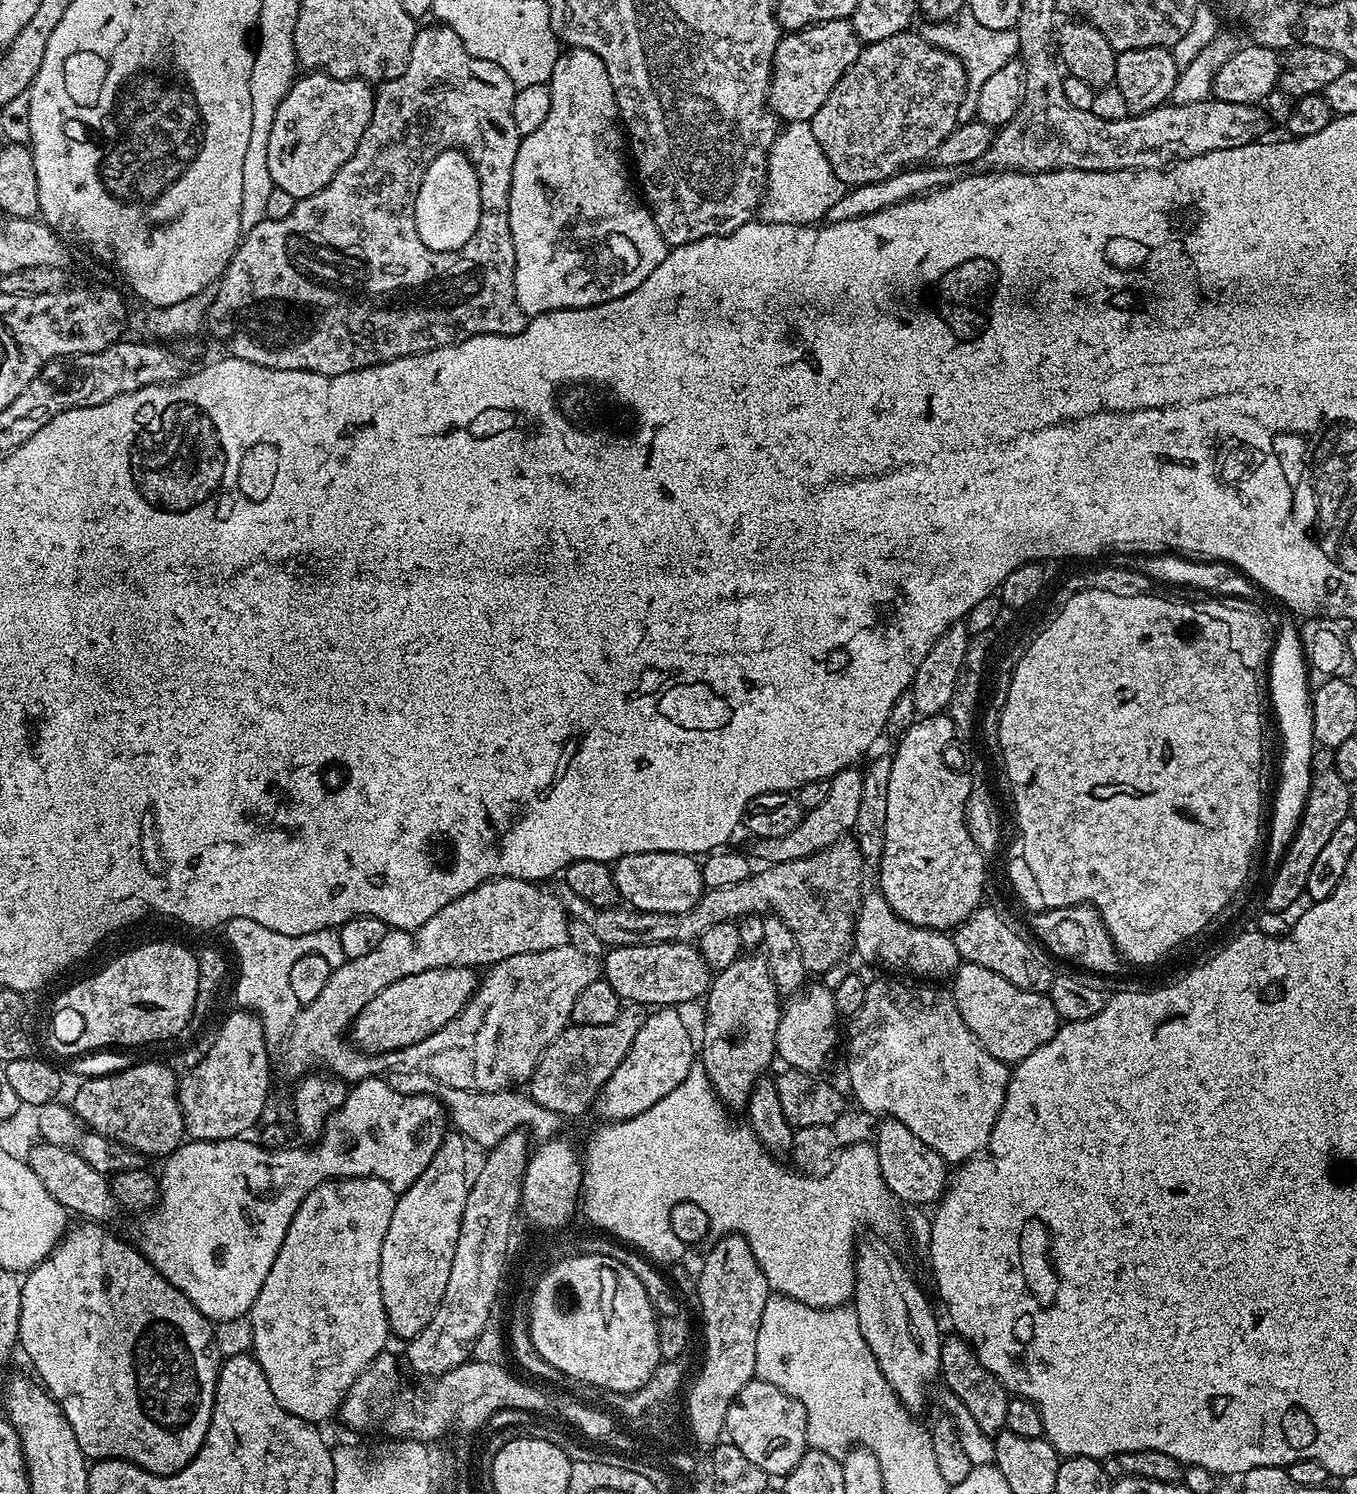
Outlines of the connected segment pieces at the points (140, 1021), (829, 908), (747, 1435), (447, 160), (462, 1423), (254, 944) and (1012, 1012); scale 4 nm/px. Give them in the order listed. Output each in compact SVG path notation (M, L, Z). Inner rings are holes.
M152 940L116 956L101 972L72 984L52 1004L52 1048L56 1052L88 1052L107 1044L148 1044L172 1036L188 1024L200 1000L197 953L172 940Z
M845 838L834 842L828 848L816 852L806 858L798 858L781 864L770 864L753 871L742 882L734 886L718 886L707 889L690 910L678 914L662 914L661 912L638 912L628 906L613 906L610 908L595 907L586 899L579 897L563 880L555 885L554 891L563 906L564 911L573 920L588 924L602 945L616 947L626 944L656 944L674 943L676 941L696 942L704 930L714 923L738 921L748 913L771 914L782 918L786 926L790 926L790 934L794 934L794 942L798 942L798 950L802 954L802 962L809 973L823 974L832 967L839 965L843 956L853 951L853 936L855 934L856 915L859 912L864 886L864 867L866 861L860 855L855 839Z
M759 1378L744 1384L736 1395L724 1416L724 1432L730 1443L738 1446L738 1450L742 1450L742 1454L746 1454L746 1458L750 1458L750 1462L754 1462L754 1466L769 1478L787 1476L810 1447L806 1410L802 1402Z
M447 148L445 152L438 154L438 158L428 161L428 167L424 169L422 186L418 186L414 222L418 238L422 238L422 242L426 242L430 250L449 252L466 246L474 230L478 230L481 210L478 174L466 153L459 148Z
M388 1355L377 1356L368 1369L348 1387L338 1416L350 1427L376 1428L381 1424L398 1438L433 1442L439 1436L447 1437L455 1424L461 1428L461 1433L472 1432L503 1408L517 1408L526 1414L536 1414L537 1385L527 1379L524 1381L511 1376L504 1369L506 1367L503 1363L487 1364L472 1360L451 1368L433 1383L436 1385L432 1388L432 1401L428 1401L426 1397L400 1385L400 1368L395 1358Z
M234 918L223 925L222 932L230 944L238 964L236 1000L239 1007L252 1012L263 1026L264 1041L270 1056L283 1051L299 1012L298 1004L290 989L290 969L304 954L317 953L328 961L331 969L345 963L341 936L337 929L323 928L305 936L279 934L259 925L252 918Z
M961 963L950 982L952 1001L958 1006L958 1014L962 1014L962 1022L966 1022L987 1052L1009 1066L1015 1066L1026 1054L1034 1054L1038 1046L1050 1042L1062 1023L1045 993L1022 990L1002 978L1002 974L986 970L986 966Z

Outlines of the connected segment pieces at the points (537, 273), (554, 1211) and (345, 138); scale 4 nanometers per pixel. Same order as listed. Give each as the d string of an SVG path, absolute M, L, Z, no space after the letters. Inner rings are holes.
M569 47L561 51L560 57L554 62L550 87L552 89L550 114L546 114L546 122L542 122L542 126L538 126L534 134L521 139L518 158L514 158L514 174L508 195L510 234L514 242L514 290L518 306L530 318L559 308L589 308L595 304L601 304L604 300L612 300L615 296L625 296L630 290L642 286L646 278L650 278L658 262L666 258L670 247L662 238L652 213L648 210L648 205L643 203L641 197L634 191L629 165L628 168L624 165L626 136L622 131L621 121L618 119L620 107L616 105L616 91L610 82L610 74L606 74L606 66L602 58L598 58L598 54L585 48Z
M548 1138L535 1145L524 1168L524 1179L520 1182L520 1208L532 1224L540 1228L560 1230L567 1220L578 1212L578 1197L582 1192L582 1164L578 1152L561 1138Z
M319 70L309 71L292 81L266 146L270 178L276 186L298 200L318 194L354 154L370 122L374 88L366 80L339 80Z

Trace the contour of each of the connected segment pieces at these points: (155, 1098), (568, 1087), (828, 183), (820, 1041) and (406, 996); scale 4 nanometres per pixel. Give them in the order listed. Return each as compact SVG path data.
M136 1064L133 1068L124 1068L109 1076L92 1076L89 1080L82 1081L76 1088L76 1097L70 1100L70 1107L81 1125L102 1134L108 1140L140 1152L146 1158L167 1158L186 1140L182 1110L176 1097L177 1083L177 1073L172 1073L164 1064Z
M629 1003L621 1007L619 1016L608 1024L578 1024L558 1033L540 1055L532 1078L526 1084L535 1104L564 1118L576 1115L587 1104L589 1107L595 1101L606 1078L610 1078L610 1074L618 1070L622 1058L626 1058L634 1042L634 1034L638 1034L645 1015L645 1009L641 1005Z
M787 121L777 131L768 151L768 179L758 209L759 219L765 224L815 225L827 217L830 206L834 206L845 191L846 185L834 174L826 154L822 154L822 146L818 146L818 138L814 138L811 123Z
M823 983L805 985L797 993L793 993L781 1009L778 1030L775 1034L777 1057L787 1067L800 1072L819 1073L827 1062L836 1042L836 1020L838 1013L834 1006L831 989Z
M470 968L426 970L422 974L410 974L390 982L386 990L374 994L374 998L362 1006L352 1022L351 1039L357 1049L365 1048L363 1051L368 1054L397 1052L399 1048L422 1042L422 1038L434 1034L446 1022L459 1016L461 1009L476 991L477 983L477 973Z

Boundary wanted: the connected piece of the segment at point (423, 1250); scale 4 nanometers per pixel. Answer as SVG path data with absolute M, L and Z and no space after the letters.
M451 1134L444 1141L435 1145L430 1162L426 1166L426 1170L422 1170L422 1174L406 1191L399 1193L396 1205L394 1206L394 1218L390 1218L390 1230L386 1230L386 1238L382 1242L382 1258L380 1259L380 1294L384 1309L386 1310L386 1318L388 1326L393 1337L401 1336L404 1342L410 1341L426 1326L426 1322L430 1322L430 1318L434 1314L434 1310L442 1302L442 1294L446 1294L446 1282L450 1278L450 1266L454 1266L454 1246L458 1246L458 1230L462 1222L462 1210L466 1210L466 1198L468 1197L468 1186L470 1183L470 1172L468 1176L468 1148L463 1136L459 1134Z

